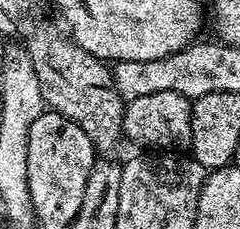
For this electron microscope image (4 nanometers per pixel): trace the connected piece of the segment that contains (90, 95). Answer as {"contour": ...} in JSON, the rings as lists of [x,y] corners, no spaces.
{"contour":[[[43,22],[35,26],[25,45],[33,60],[43,101],[54,113],[73,120],[89,136],[96,151],[111,150],[124,137],[123,112],[125,99],[115,86],[112,69],[103,59],[85,52],[62,29],[47,30]]]}

